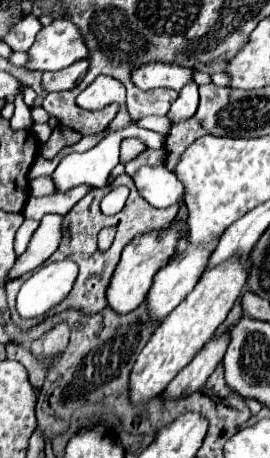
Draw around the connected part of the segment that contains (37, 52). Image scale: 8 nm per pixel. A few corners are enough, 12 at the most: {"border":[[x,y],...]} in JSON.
{"border":[[68,18],[44,26],[30,70],[62,70],[88,48]]}

